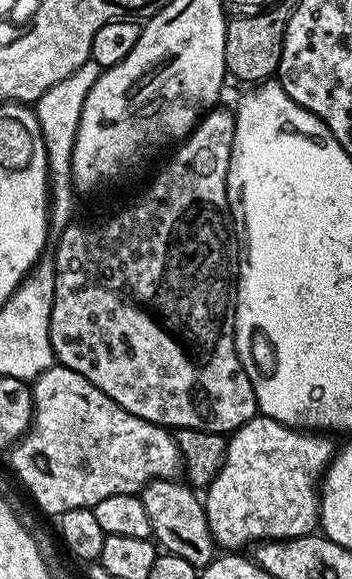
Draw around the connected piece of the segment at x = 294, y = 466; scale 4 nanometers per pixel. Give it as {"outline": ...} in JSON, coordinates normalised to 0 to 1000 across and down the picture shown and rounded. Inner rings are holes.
{"outline":[[[750,718],[659,744],[639,767],[639,798],[577,853],[588,905],[619,945],[673,953],[682,943],[892,921],[912,886],[906,841],[952,782],[935,756],[932,748],[838,743]]]}

